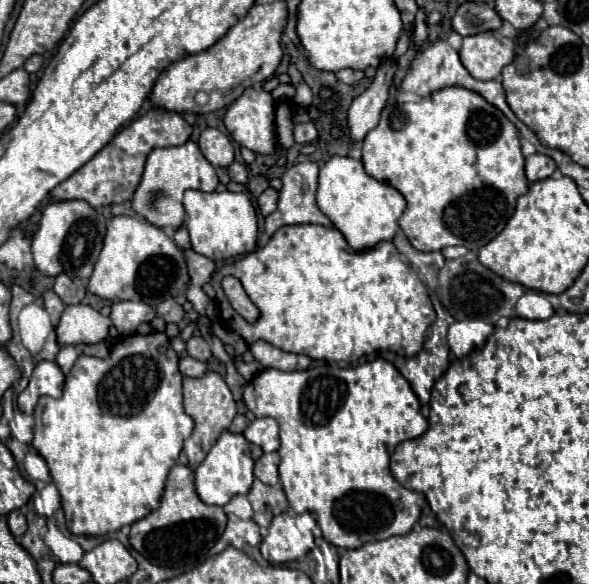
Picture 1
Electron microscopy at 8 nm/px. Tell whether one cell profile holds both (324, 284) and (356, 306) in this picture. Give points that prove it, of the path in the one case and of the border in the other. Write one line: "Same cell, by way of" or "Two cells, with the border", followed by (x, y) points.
Same cell, by way of (358, 304)

